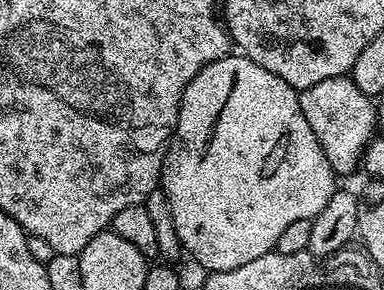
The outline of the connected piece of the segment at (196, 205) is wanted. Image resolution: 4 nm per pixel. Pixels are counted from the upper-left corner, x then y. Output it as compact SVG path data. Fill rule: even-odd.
M230 54L210 64L204 64L187 82L183 90L183 98L179 106L177 124L173 128L172 137L164 149L161 162L160 191L167 194L167 202L171 206L171 218L175 218L175 234L179 234L179 242L186 253L190 252L199 263L209 272L222 272L223 270L235 270L235 266L244 266L246 262L252 262L255 258L263 258L263 254L274 251L280 236L286 226L292 226L295 222L312 220L327 206L331 194L335 191L335 173L327 154L323 154L323 146L319 146L319 138L308 124L307 118L303 118L303 110L299 106L298 89L291 87L283 78L271 74L271 70L263 70L255 61L250 60L244 54Z

